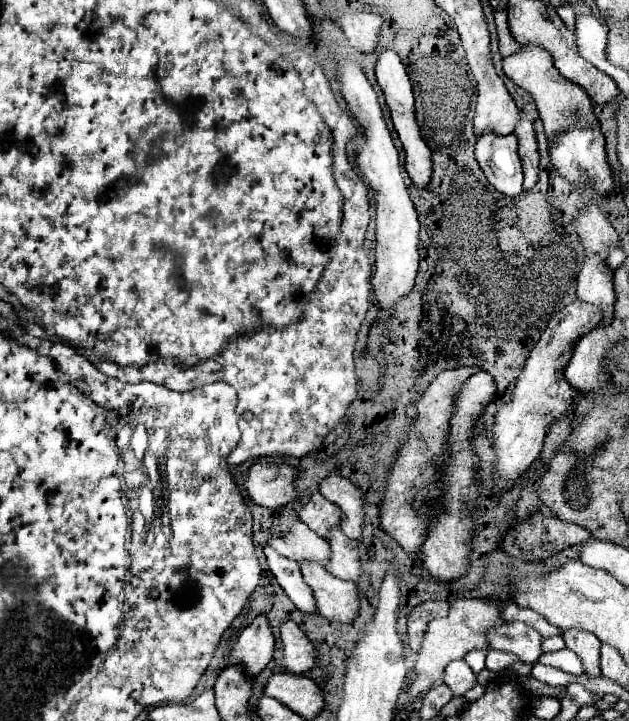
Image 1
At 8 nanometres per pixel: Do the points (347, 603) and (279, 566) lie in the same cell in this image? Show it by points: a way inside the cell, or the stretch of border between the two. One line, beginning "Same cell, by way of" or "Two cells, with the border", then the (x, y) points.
Two cells, with the border (299, 563), (299, 568), (301, 569), (303, 580), (305, 581), (305, 584), (307, 584), (308, 587), (311, 587), (313, 596), (315, 597), (316, 613)

